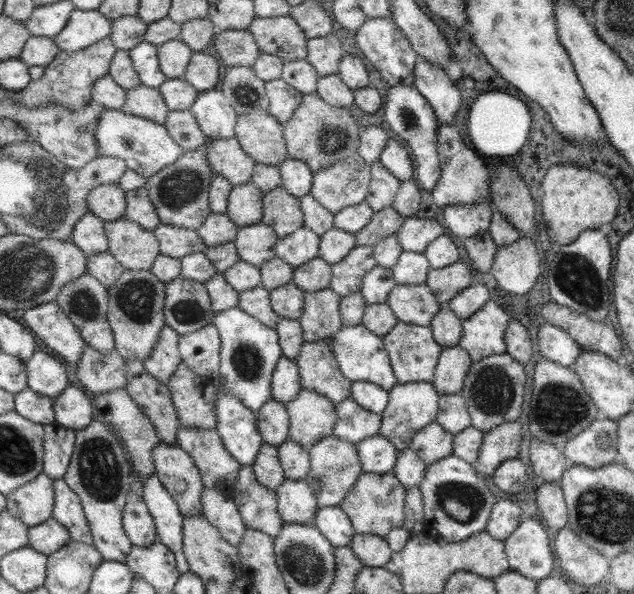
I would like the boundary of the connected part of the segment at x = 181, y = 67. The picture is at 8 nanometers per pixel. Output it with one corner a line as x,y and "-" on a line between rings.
180,38
158,47
160,67
169,79
183,79
193,55
194,50

